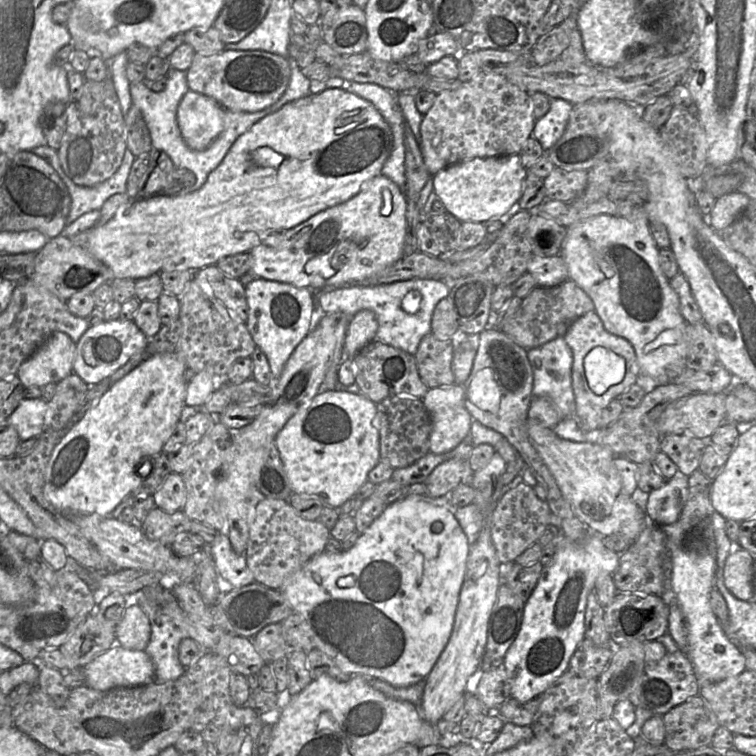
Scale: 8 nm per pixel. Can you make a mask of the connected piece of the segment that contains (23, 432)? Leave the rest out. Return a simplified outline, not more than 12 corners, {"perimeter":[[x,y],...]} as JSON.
{"perimeter":[[21,400],[8,418],[21,441],[41,434],[47,402]]}

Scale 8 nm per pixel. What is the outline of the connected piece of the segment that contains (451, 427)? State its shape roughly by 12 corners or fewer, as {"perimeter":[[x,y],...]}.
{"perimeter":[[462,385],[430,388],[430,452],[469,436],[473,418]]}

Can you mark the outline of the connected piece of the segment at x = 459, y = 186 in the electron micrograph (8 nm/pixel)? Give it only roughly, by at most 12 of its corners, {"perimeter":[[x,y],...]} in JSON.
{"perimeter":[[520,154],[473,158],[433,176],[461,222],[517,209],[528,169]]}

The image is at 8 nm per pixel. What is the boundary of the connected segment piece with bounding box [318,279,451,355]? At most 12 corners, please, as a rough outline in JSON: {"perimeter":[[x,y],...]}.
{"perimeter":[[451,282],[321,289],[324,314],[371,310],[373,341],[415,355]]}

